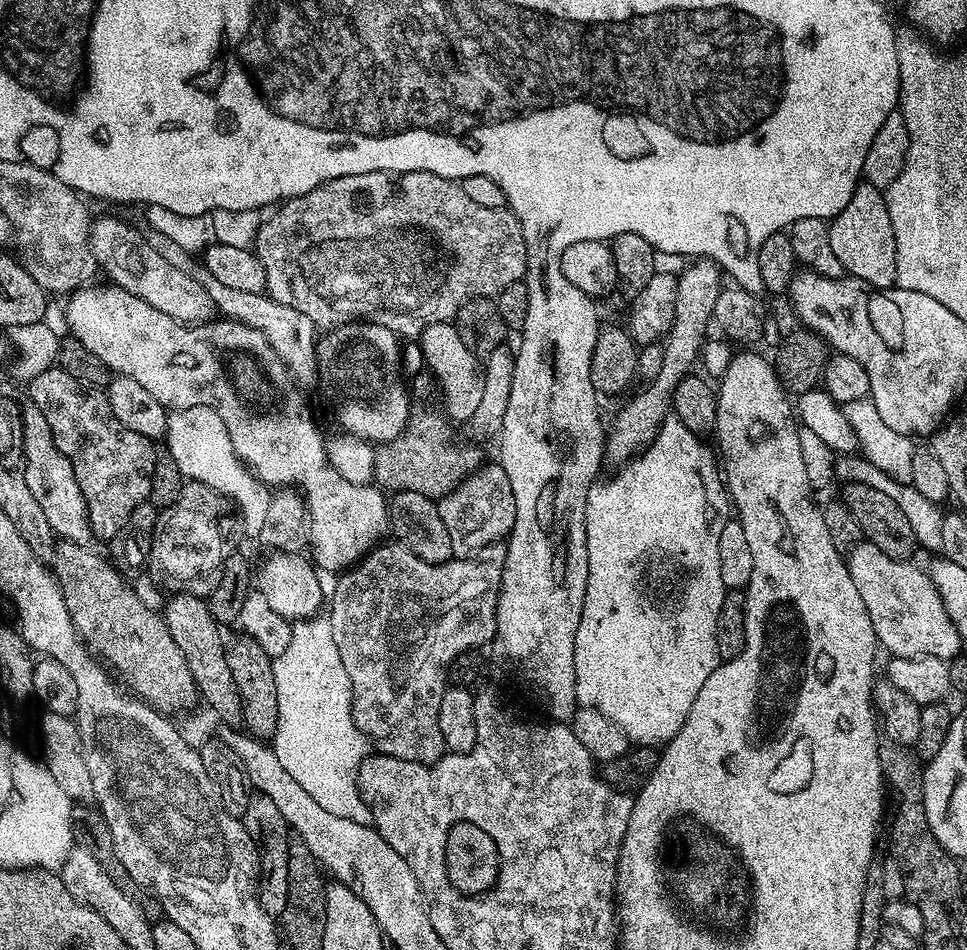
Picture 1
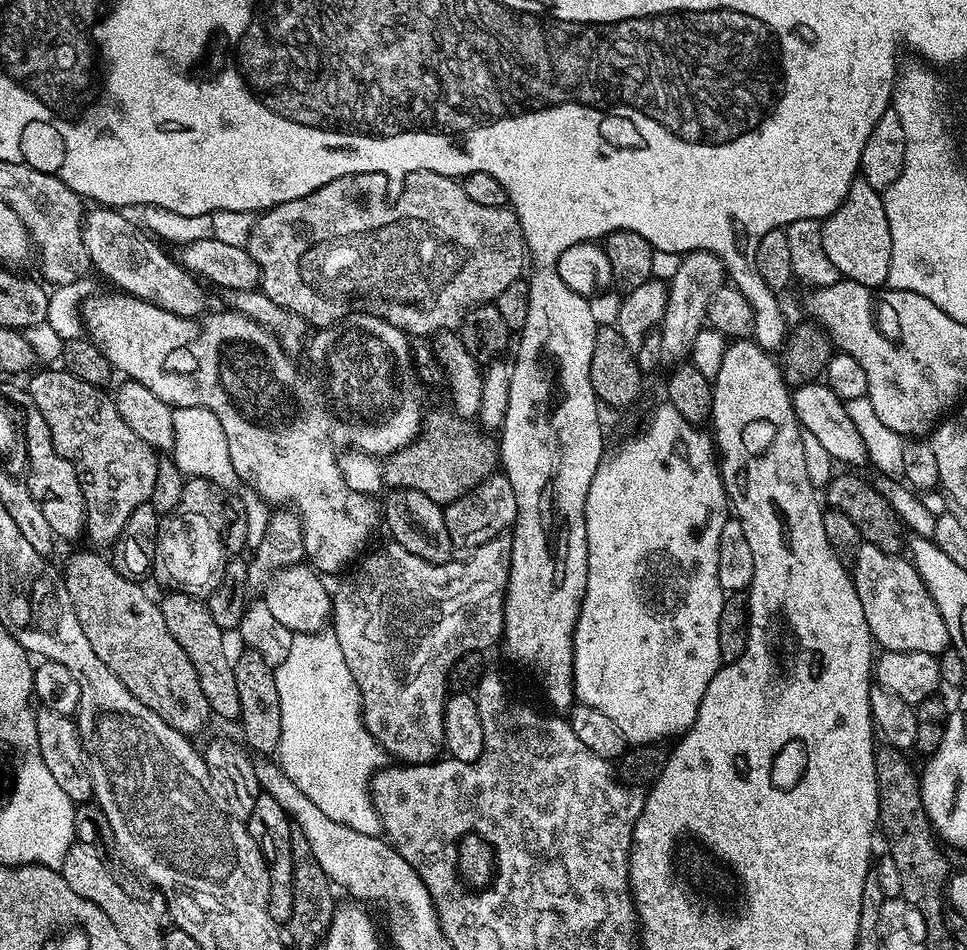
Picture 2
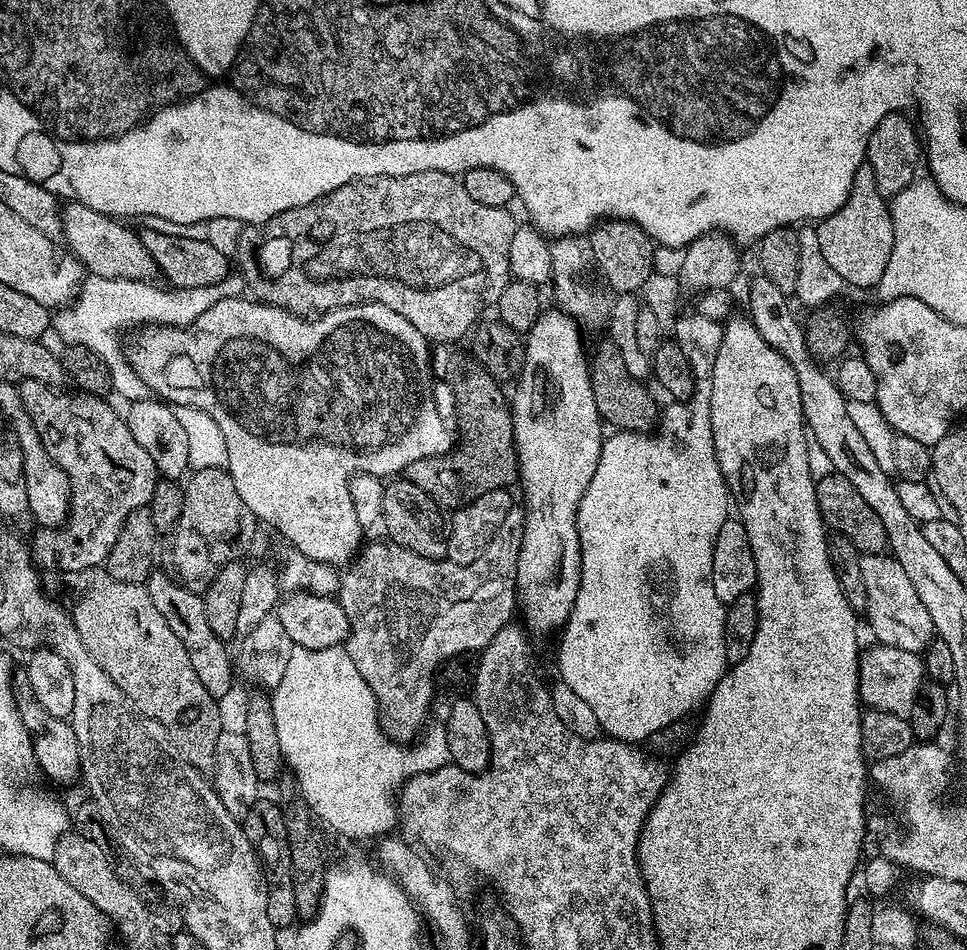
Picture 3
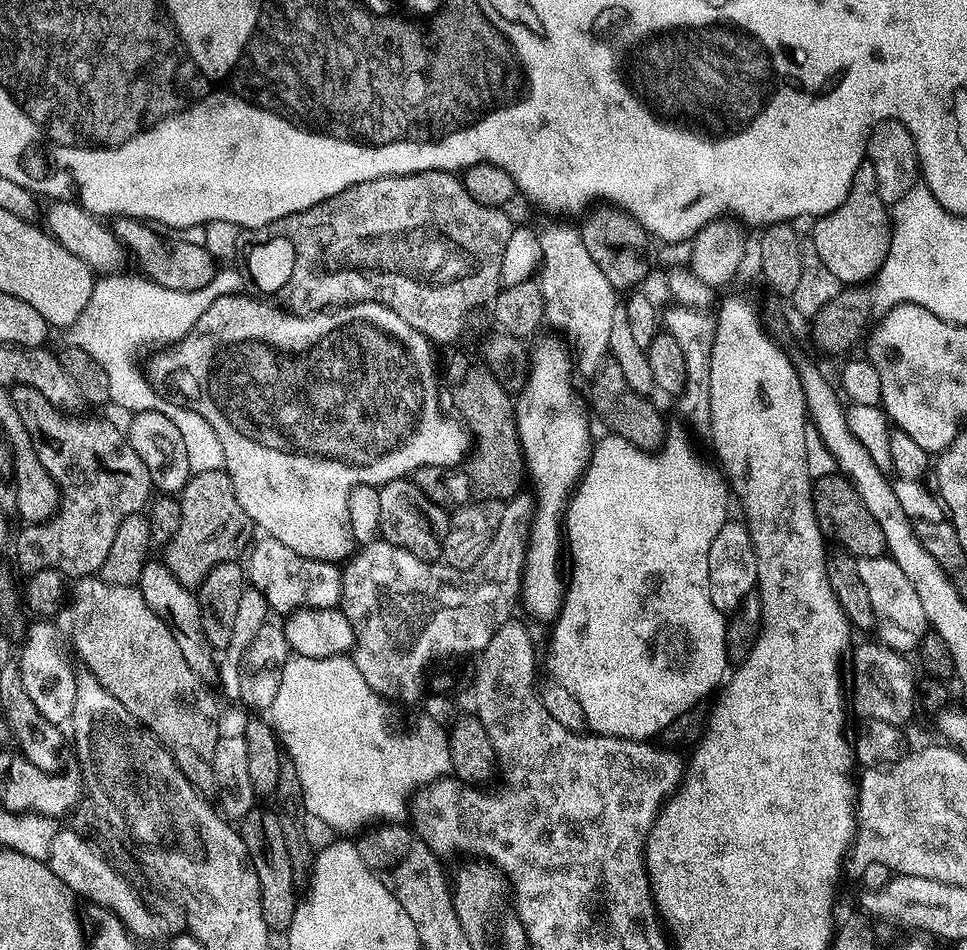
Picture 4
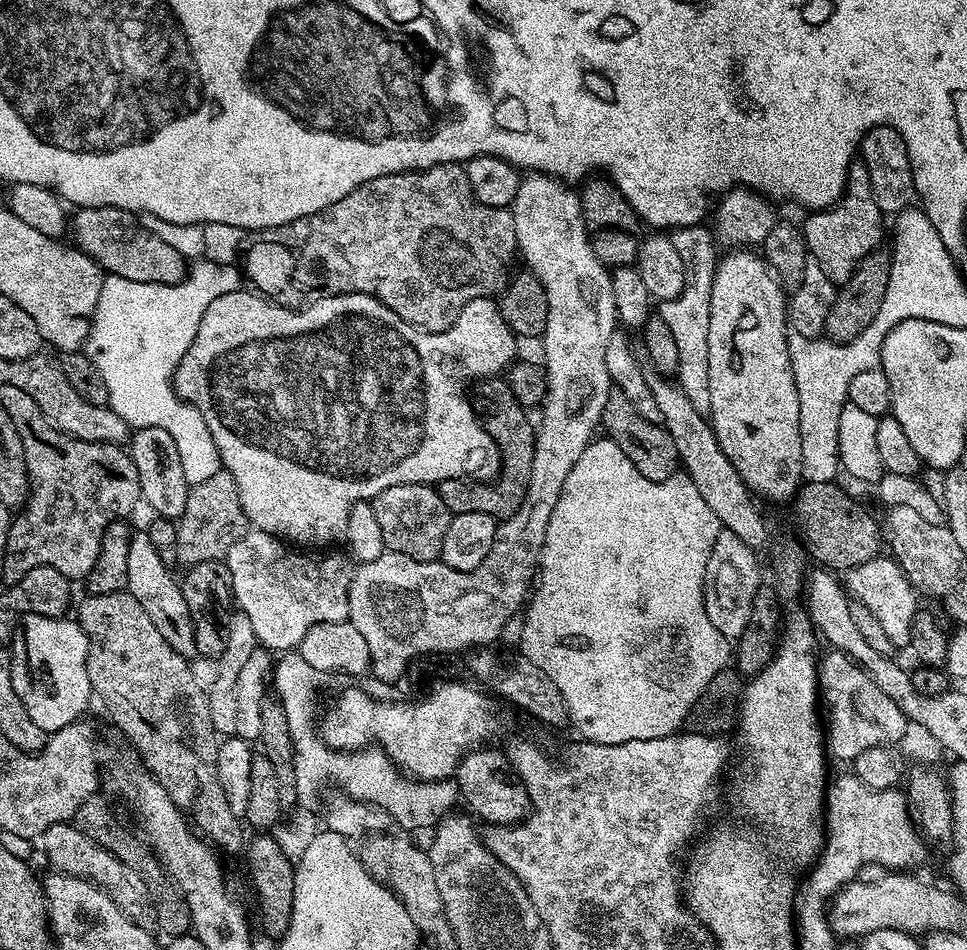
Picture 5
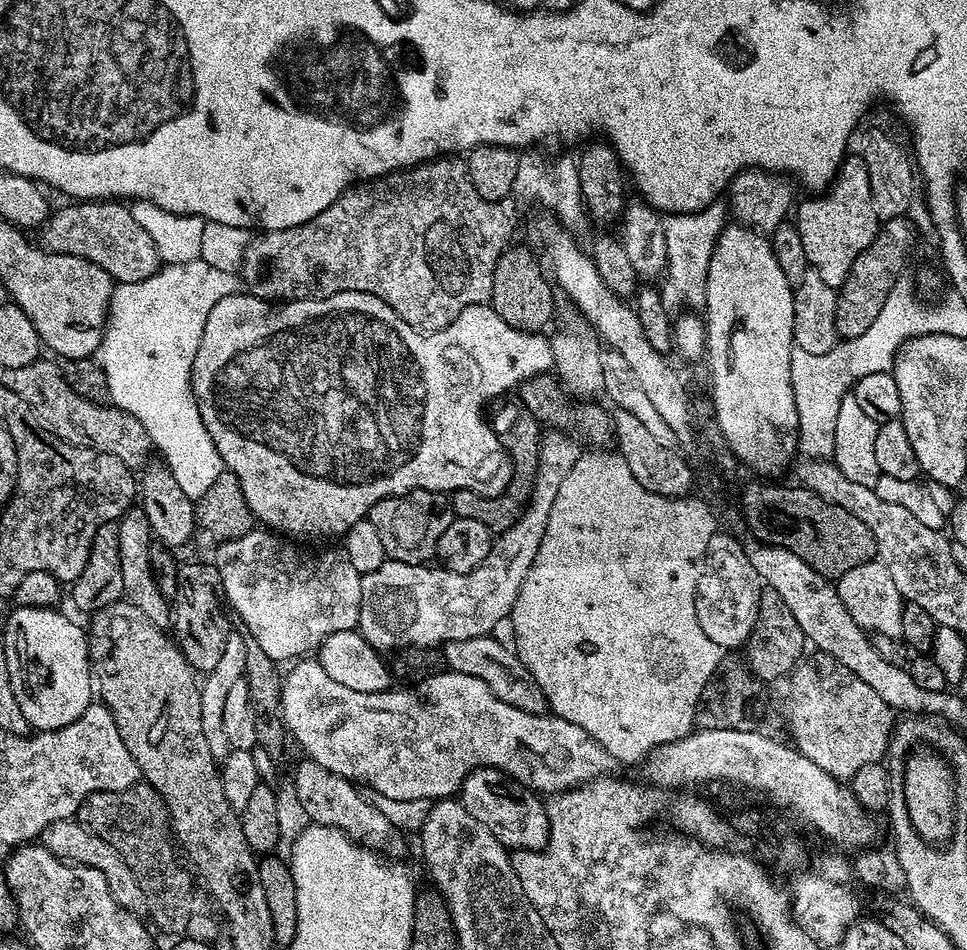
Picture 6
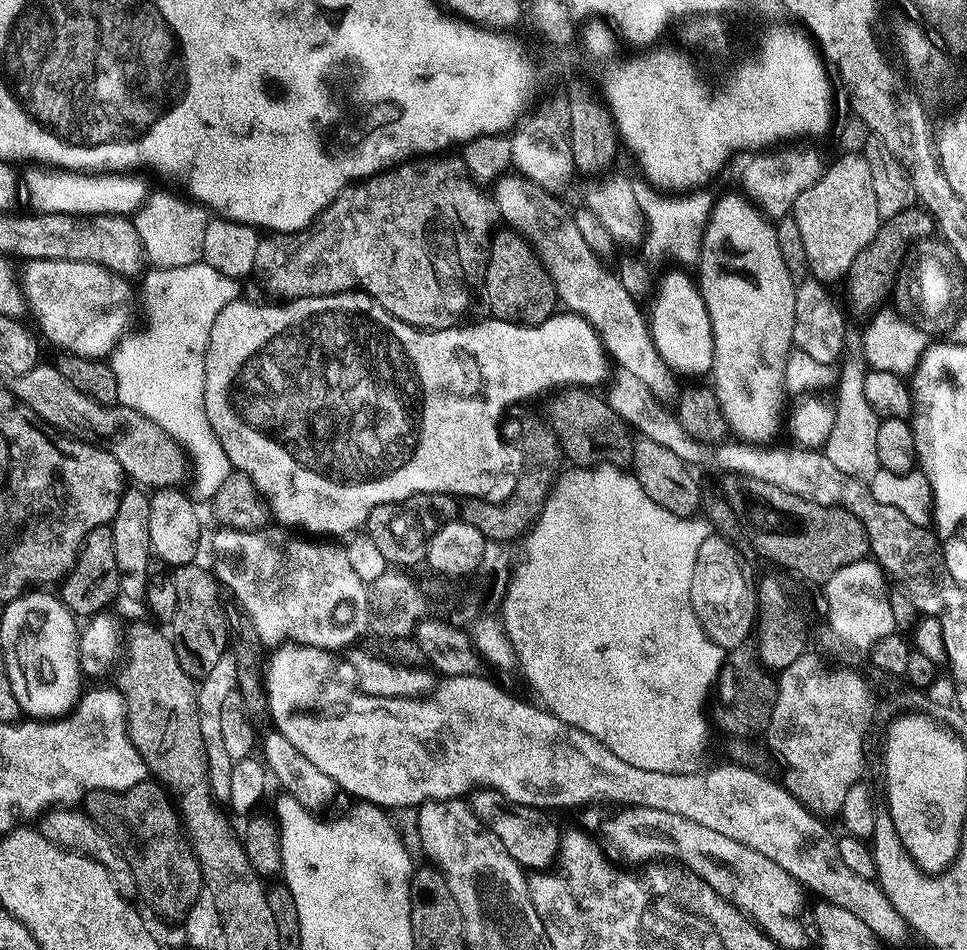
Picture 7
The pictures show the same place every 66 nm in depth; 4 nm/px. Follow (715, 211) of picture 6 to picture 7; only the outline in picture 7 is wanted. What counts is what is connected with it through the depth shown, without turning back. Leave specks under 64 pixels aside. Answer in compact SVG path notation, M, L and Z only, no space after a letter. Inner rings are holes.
M644 182L634 183L634 198L638 198L638 206L642 206L646 223L646 248L657 252L660 256L669 256L673 265L686 266L682 264L699 265L700 251L702 250L702 238L708 226L708 220L712 217L713 197L707 196L707 191L696 190L691 194L665 194Z

